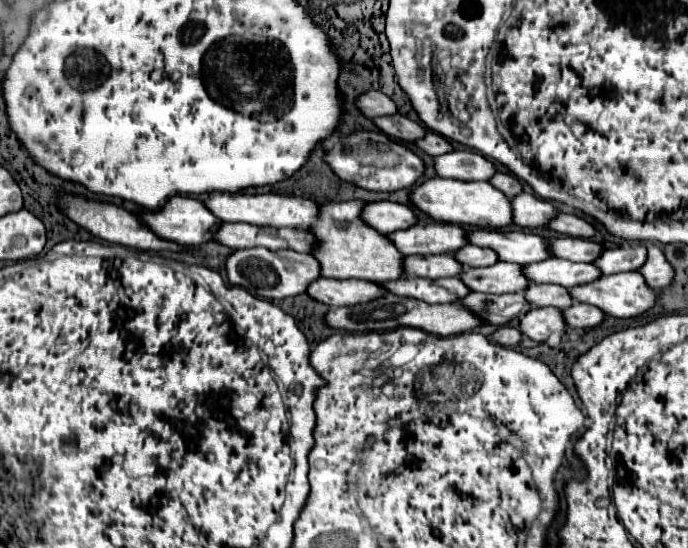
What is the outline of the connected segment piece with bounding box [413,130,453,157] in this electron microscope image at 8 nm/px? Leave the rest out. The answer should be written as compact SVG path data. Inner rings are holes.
M427 130L425 136L423 136L423 138L417 138L417 142L413 142L413 144L433 157L440 156L441 154L445 154L445 152L451 152L451 150L453 150L452 143L446 138L443 138L443 136L435 134L433 130Z

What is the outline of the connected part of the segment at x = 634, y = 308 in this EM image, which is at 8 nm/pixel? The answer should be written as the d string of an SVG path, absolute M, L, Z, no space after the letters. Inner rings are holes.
M621 272L621 274L611 274L611 276L601 276L589 284L581 284L581 286L573 286L569 288L569 296L575 302L581 304L593 304L599 310L603 310L607 316L615 316L615 318L631 318L637 316L645 310L649 310L657 298L657 290L649 290L645 286L645 280L637 274L637 272Z

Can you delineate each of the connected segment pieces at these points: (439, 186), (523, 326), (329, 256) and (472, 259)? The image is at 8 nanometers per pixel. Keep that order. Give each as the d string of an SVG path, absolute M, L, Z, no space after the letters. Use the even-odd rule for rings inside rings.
M427 178L423 184L415 186L409 194L411 206L425 212L437 222L447 224L461 224L461 226L477 226L477 228L505 228L511 224L511 210L509 210L509 198L505 194L497 192L489 182L463 182L463 180L451 180L451 178Z
M533 308L521 318L519 330L523 336L535 342L545 342L551 332L565 330L565 320L561 318L561 312L557 308Z
M359 200L327 202L319 206L319 214L307 230L313 238L317 238L317 246L313 246L311 254L321 266L321 276L339 280L359 278L369 282L389 282L393 278L401 278L403 254L397 254L395 246L383 234L377 234L377 230L359 220L361 206L365 206L365 202Z
M465 244L461 250L455 250L453 258L457 258L457 262L461 262L463 266L491 266L497 262L497 254L493 254L493 250L471 244Z

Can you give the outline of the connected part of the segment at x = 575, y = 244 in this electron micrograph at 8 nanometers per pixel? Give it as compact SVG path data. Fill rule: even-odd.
M559 236L559 238L549 238L549 254L555 258L565 258L571 262L593 262L597 254L601 254L603 246L591 242L591 240L581 240L581 238L569 238L569 236Z

